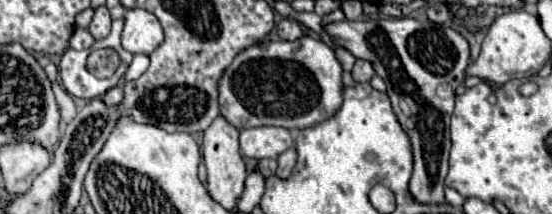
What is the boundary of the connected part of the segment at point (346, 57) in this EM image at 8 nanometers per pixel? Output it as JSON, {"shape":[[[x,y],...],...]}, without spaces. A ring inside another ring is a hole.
{"shape":[[[334,46],[334,50],[336,50],[336,56],[338,56],[338,60],[342,62],[344,70],[346,70],[346,72],[352,72],[352,66],[354,66],[354,60],[356,60],[356,58],[354,58],[348,50],[344,50],[344,48]]]}

